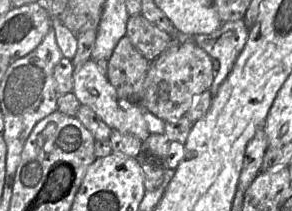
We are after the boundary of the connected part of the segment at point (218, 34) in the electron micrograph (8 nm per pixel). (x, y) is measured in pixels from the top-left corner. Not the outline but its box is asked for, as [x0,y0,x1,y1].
[179,19,249,99]

